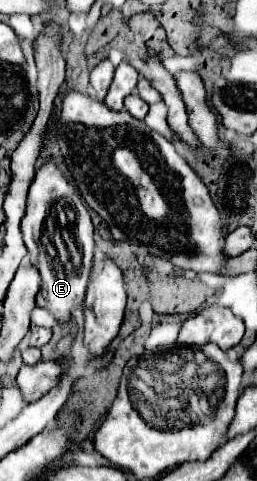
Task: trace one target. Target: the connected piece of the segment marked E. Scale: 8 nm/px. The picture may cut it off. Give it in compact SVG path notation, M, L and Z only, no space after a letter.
M45 161L35 173L29 187L27 213L21 221L23 241L31 253L31 263L41 273L41 289L37 305L49 309L57 321L67 323L71 311L83 305L91 259L93 259L93 223L79 195L79 189L69 183L53 161Z

